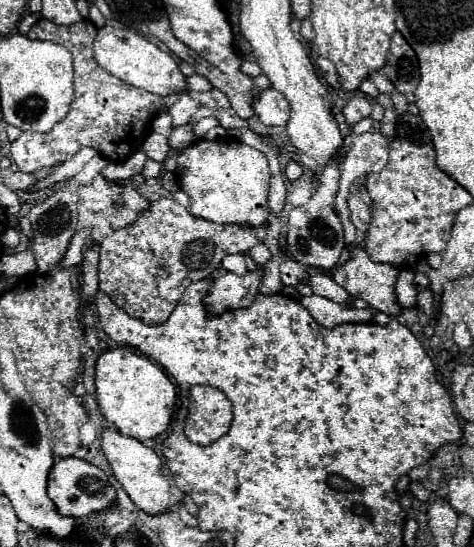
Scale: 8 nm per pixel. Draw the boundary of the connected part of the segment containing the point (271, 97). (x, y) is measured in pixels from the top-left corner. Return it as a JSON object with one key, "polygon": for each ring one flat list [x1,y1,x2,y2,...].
{"polygon":[[272,87,264,89,256,101,254,101,254,111,258,115,258,119,264,125,286,125,288,115,290,115,290,107,288,101]]}

